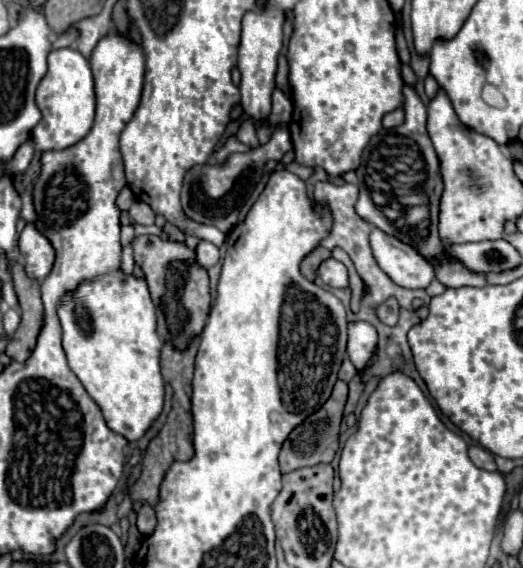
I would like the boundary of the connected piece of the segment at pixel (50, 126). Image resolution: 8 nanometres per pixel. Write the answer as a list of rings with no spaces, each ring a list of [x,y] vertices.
[[[72,48],[52,50],[48,54],[48,72],[38,84],[36,106],[42,112],[42,120],[34,126],[30,138],[40,152],[62,150],[80,142],[94,122],[94,82],[88,60]]]

